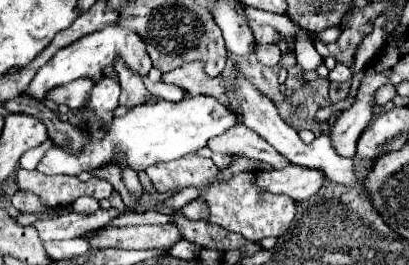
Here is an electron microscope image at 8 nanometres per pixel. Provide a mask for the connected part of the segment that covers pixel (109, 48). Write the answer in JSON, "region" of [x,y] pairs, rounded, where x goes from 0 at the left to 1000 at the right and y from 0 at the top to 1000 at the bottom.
{"region":[[[262,94],[257,109],[232,117],[232,125],[222,125],[222,132],[208,132],[208,140],[198,140],[198,147],[188,147],[178,170],[169,170],[169,177],[139,192],[139,200],[115,230],[115,245],[100,253],[100,260],[86,275],[86,291],[81,291],[81,306],[71,313],[71,336],[61,343],[61,358],[76,366],[76,374],[90,374],[90,381],[110,381],[110,358],[115,358],[125,336],[134,336],[134,328],[144,328],[144,321],[159,321],[159,313],[174,313],[174,306],[183,306],[183,298],[218,291],[218,298],[227,298],[227,306],[242,306],[242,298],[252,291],[252,260],[257,260],[257,253],[271,253],[286,215],[296,215],[296,223],[301,223],[335,283],[345,283],[345,291],[359,283],[364,260],[374,253],[374,245],[369,245],[369,223],[364,223],[364,208],[359,208],[359,192],[355,192],[355,162],[350,162],[325,117],[315,117],[315,109],[306,109],[306,102],[291,102],[291,94]]]}

